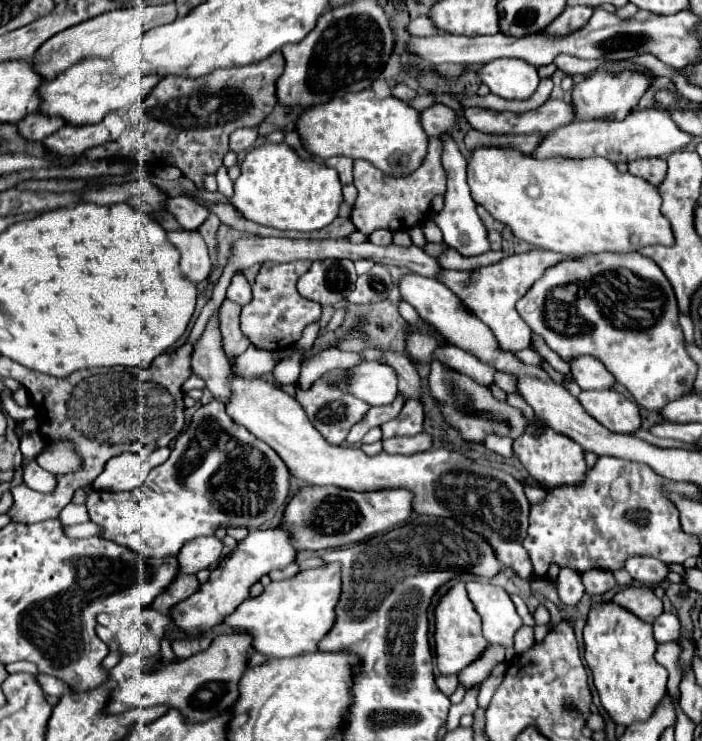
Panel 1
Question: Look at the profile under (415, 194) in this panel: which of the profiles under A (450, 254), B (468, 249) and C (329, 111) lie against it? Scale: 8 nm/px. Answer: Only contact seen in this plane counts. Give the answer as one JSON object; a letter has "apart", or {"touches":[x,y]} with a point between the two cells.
{"A":"apart","B":{"touches":[443,166]},"C":{"touches":[392,175]}}

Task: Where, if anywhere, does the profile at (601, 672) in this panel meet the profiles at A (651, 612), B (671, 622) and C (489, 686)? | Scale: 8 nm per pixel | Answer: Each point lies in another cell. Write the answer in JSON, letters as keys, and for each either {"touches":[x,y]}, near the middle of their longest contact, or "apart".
{"A":{"touches":[631,612]},"B":{"touches":[653,634]},"C":"apart"}

